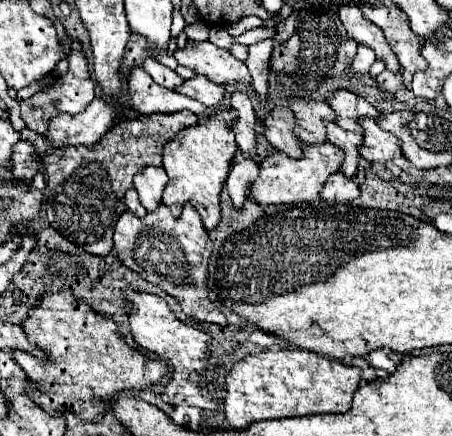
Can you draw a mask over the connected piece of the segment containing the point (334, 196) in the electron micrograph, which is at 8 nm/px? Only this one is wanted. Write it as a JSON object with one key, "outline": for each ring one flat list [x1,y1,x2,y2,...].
{"outline":[[342,172,332,174,324,188,322,188,322,198,326,202,352,202,360,196,360,188,354,180,348,180]]}

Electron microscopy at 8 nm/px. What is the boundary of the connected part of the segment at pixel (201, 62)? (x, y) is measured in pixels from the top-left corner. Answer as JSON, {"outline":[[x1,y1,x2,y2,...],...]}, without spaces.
{"outline":[[212,42,186,44,174,50,178,64,192,68,196,74,210,78,216,84,250,84,250,74,244,62,236,60,226,48,218,48]]}

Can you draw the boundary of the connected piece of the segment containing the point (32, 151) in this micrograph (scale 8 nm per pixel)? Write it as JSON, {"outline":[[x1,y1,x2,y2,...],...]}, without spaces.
{"outline":[[18,142,14,146,14,154,12,154,12,174,18,180,32,180,34,174,38,172,40,166,40,156,36,154,36,148,30,142]]}

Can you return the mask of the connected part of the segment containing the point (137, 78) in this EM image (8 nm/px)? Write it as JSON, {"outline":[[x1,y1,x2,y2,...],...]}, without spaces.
{"outline":[[140,66,132,68,128,76,128,106,138,114,170,114,180,110,190,110,194,114,206,112,204,104,174,90,158,86]]}

